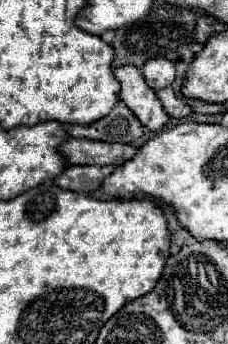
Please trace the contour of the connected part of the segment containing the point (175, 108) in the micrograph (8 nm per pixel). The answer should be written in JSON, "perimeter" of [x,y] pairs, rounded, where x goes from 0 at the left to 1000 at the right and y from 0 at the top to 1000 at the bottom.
{"perimeter":[[[737,250],[737,256],[711,256],[711,262],[693,262],[684,267],[684,279],[693,279],[693,291],[711,297],[711,308],[719,308],[719,326],[746,337],[746,343],[772,343],[772,349],[789,349],[789,343],[807,343],[807,337],[825,337],[842,320],[807,302],[807,291],[789,291],[772,273],[763,273],[763,262]]]}

